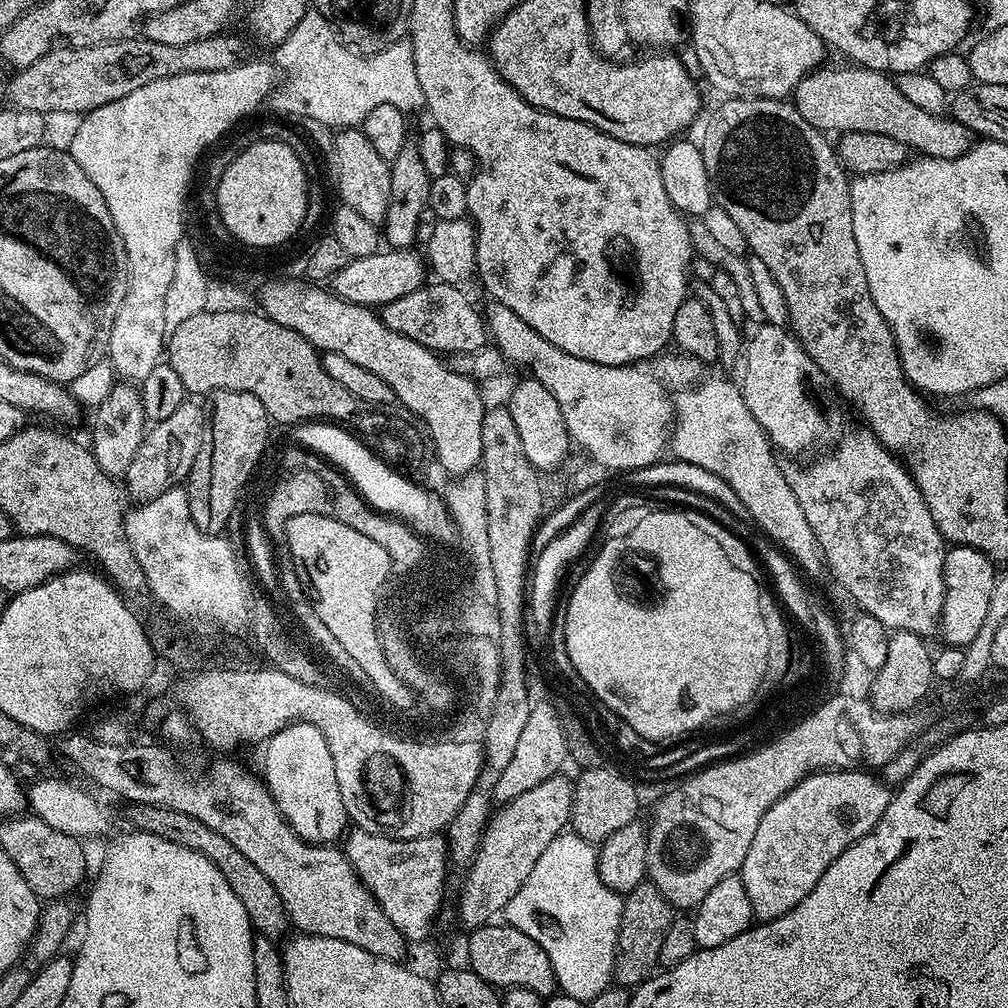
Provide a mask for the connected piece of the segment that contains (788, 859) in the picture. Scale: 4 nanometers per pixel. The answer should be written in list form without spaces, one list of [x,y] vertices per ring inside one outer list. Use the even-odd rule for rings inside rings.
[[[829,770],[813,772],[805,780],[799,780],[785,796],[778,798],[766,814],[762,814],[762,823],[754,833],[754,842],[750,842],[750,851],[746,853],[746,862],[742,862],[739,878],[746,886],[746,895],[750,898],[753,917],[757,921],[777,920],[782,914],[794,910],[814,886],[818,878],[826,874],[826,866],[834,862],[851,844],[858,842],[886,814],[886,806],[892,800],[893,789],[883,779],[875,780],[868,770]]]

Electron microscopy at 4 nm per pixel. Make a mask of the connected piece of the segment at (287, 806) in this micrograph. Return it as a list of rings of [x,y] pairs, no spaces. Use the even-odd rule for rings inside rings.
[[[288,724],[282,730],[278,730],[278,734],[271,736],[263,748],[262,779],[268,786],[268,793],[274,798],[276,808],[284,815],[284,821],[309,844],[336,842],[340,835],[341,839],[350,821],[342,806],[342,794],[338,794],[338,778],[334,778],[334,758],[330,758],[330,746],[326,746],[322,730],[318,730],[318,726],[313,724]]]

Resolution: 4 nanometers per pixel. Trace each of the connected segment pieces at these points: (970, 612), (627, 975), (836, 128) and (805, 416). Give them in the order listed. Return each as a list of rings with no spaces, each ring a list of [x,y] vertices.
[[[952,546],[944,553],[944,609],[940,612],[939,623],[944,628],[944,636],[949,645],[965,646],[978,634],[986,619],[986,610],[990,610],[990,594],[998,579],[997,565],[984,552],[977,548]]]
[[[651,882],[634,886],[634,890],[626,893],[612,970],[612,979],[617,985],[643,984],[653,975],[654,969],[652,967],[657,967],[662,950],[662,938],[666,938],[666,930],[670,930],[673,919],[672,905],[658,890],[658,886],[654,886]]]
[[[852,64],[848,68],[829,66],[821,66],[804,77],[792,94],[792,103],[802,118],[821,132],[885,134],[913,153],[933,160],[962,158],[971,150],[974,133],[970,129],[951,115],[928,113],[910,102],[887,73]]]
[[[761,323],[744,350],[744,376],[740,378],[741,392],[747,409],[762,426],[777,451],[796,454],[818,440],[831,441],[848,430],[845,416],[838,410],[825,416],[804,388],[804,366],[808,364],[804,348],[786,327]]]

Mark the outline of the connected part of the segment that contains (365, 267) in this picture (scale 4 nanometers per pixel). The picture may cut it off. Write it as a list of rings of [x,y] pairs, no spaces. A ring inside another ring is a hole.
[[[381,250],[349,259],[348,265],[335,278],[334,291],[346,302],[376,310],[394,302],[394,298],[414,294],[414,290],[423,288],[426,283],[424,272],[426,276],[425,257],[421,253],[419,256],[416,250]]]

